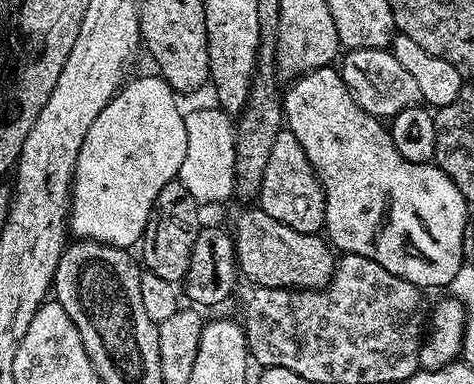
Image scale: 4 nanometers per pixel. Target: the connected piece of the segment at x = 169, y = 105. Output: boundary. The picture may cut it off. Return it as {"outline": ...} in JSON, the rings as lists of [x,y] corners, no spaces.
{"outline":[[[152,74],[130,78],[103,113],[91,121],[91,129],[83,137],[67,224],[78,240],[113,243],[113,235],[125,235],[129,227],[148,228],[160,191],[178,178],[187,152],[185,116],[177,108],[178,96],[169,82],[160,74]]]}

